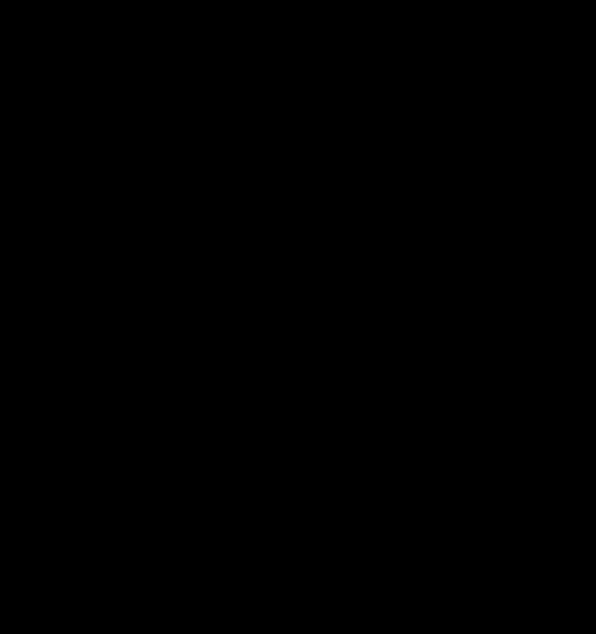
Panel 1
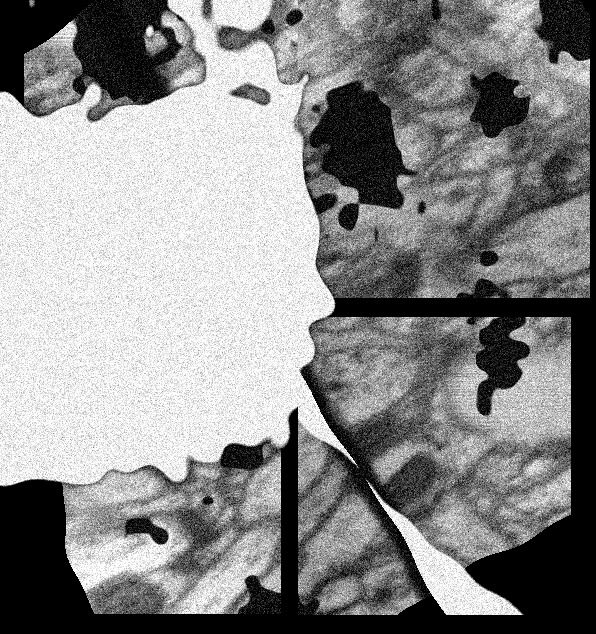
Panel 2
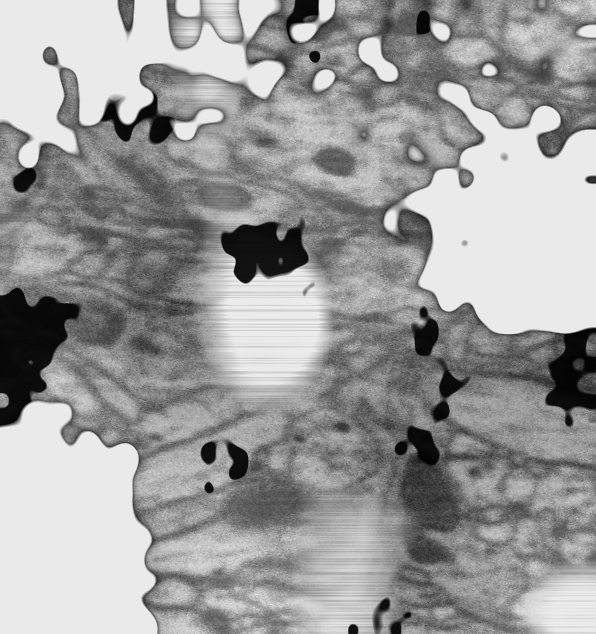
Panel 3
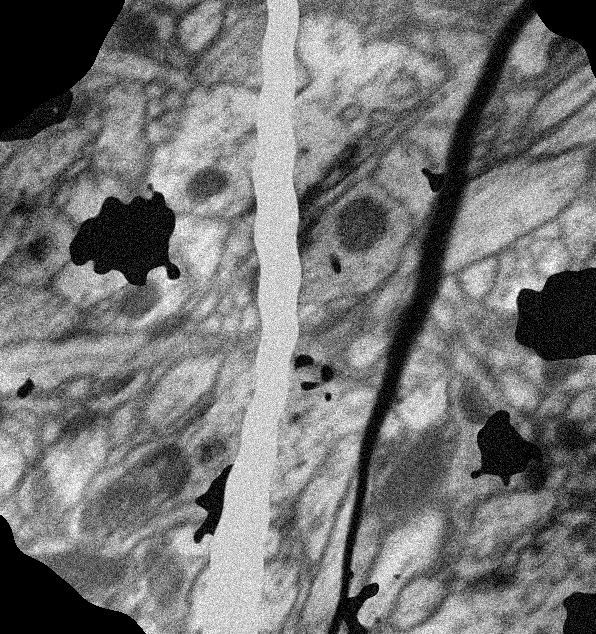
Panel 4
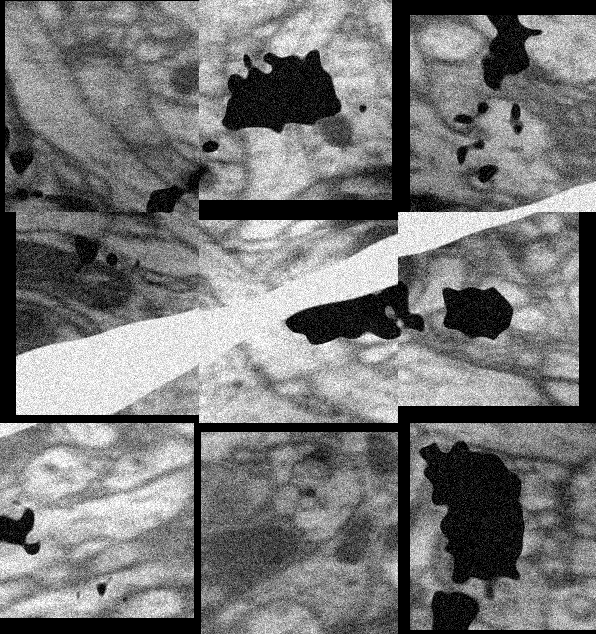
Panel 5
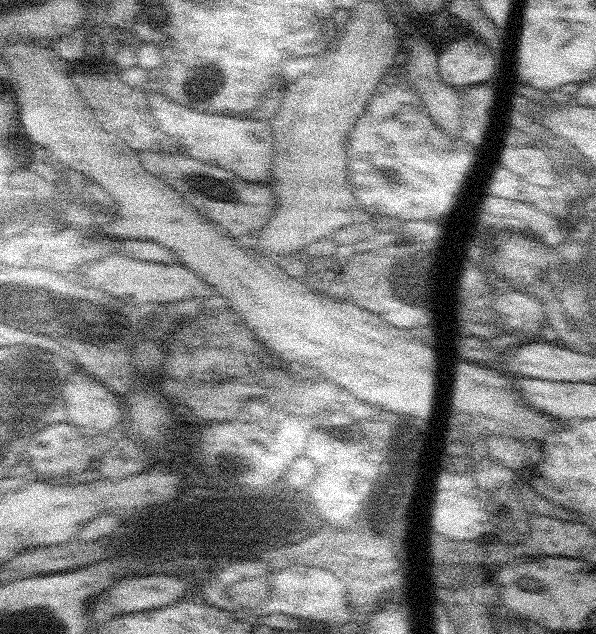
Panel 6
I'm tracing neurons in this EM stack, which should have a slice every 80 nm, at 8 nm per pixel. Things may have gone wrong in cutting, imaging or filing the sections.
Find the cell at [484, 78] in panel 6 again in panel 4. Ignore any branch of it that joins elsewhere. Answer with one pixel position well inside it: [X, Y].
[199, 27]

